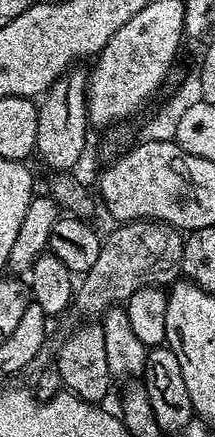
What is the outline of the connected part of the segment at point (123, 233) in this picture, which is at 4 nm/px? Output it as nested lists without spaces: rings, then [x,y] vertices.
[[[145,220],[119,223],[114,228],[108,237],[102,238],[97,263],[82,274],[75,290],[73,305],[83,317],[102,318],[108,309],[116,303],[125,303],[129,295],[141,291],[141,287],[170,287],[180,280],[179,264],[185,240],[180,230],[159,221]]]

